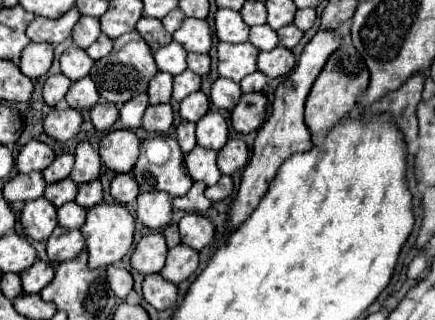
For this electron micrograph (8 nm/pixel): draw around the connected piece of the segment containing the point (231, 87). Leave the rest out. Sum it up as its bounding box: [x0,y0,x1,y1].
[211,77,241,109]

